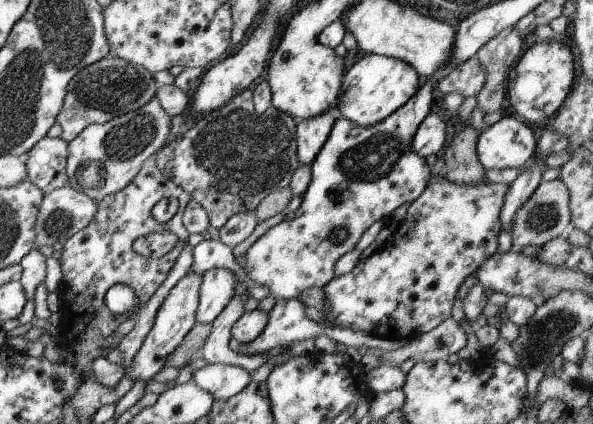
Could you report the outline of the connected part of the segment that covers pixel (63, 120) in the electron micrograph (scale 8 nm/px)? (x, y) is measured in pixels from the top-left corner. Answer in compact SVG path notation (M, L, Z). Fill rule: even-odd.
M110 54L82 68L70 79L62 110L56 116L55 121L61 128L59 137L70 142L89 124L102 124L144 106L156 91L152 75L145 68Z

